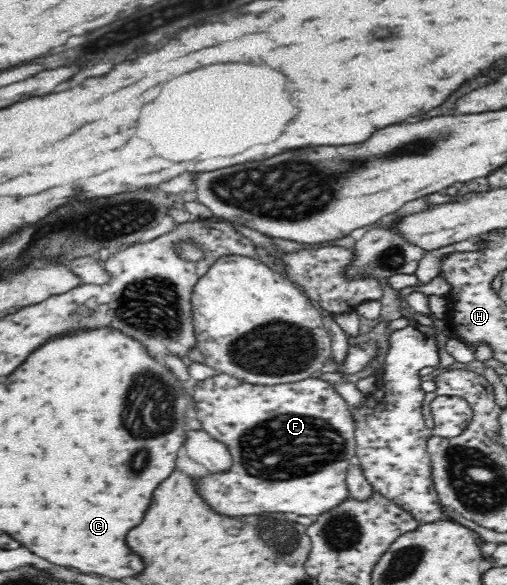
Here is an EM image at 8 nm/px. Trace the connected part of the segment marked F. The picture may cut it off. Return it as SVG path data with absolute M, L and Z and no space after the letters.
M215 374L198 382L191 382L189 384L191 391L190 396L195 402L194 417L201 422L202 429L205 430L215 440L223 442L228 447L229 454L231 454L231 467L227 467L227 471L221 473L209 473L204 476L193 478L193 484L199 492L199 496L207 502L207 506L222 516L243 517L245 515L261 515L267 513L285 513L297 515L319 515L335 505L339 505L341 501L345 501L350 497L350 493L346 484L347 467L355 461L356 455L356 437L355 435L355 421L352 416L352 410L347 405L344 398L334 388L335 383L323 381L317 376L302 379L295 383L277 384L277 385L255 385L250 384L236 377L231 377L227 374Z

